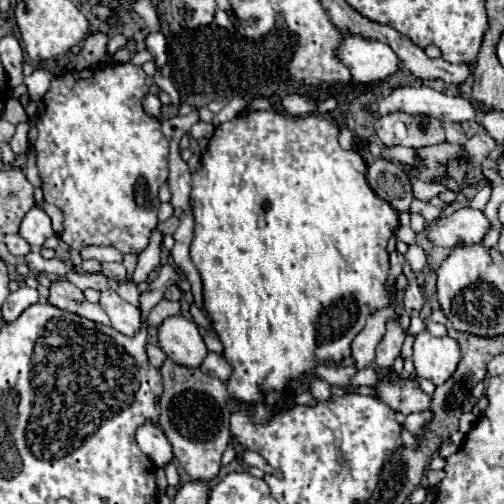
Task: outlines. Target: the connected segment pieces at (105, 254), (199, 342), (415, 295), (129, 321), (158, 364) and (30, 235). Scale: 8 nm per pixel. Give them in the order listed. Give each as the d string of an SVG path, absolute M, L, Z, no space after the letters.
M88 246L88 248L82 248L80 250L80 258L82 260L96 258L100 262L122 262L122 254L116 248L112 248L112 246L108 246L108 248L104 248L104 246Z
M182 316L166 318L158 328L158 340L166 356L186 368L198 368L204 362L204 356L208 356L198 326Z
M408 284L408 288L404 290L404 306L408 310L420 310L424 306L424 294L420 290L418 284Z
M104 290L100 294L100 298L102 298L100 306L104 308L112 326L118 332L122 332L126 336L134 336L140 330L142 322L140 322L140 310L136 306L122 300L116 290Z
M148 344L148 358L150 358L150 364L152 364L154 368L162 368L162 364L164 364L164 360L166 360L164 352L162 352L158 346L152 346L152 344Z
M32 208L22 224L20 224L20 236L32 246L32 248L40 248L44 244L46 238L54 236L54 230L52 230L52 222L50 222L50 216L40 210L40 208Z

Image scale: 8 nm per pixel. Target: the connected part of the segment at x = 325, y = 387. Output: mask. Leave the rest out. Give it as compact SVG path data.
M318 378L310 380L308 390L316 400L328 400L330 398L330 384L324 382L324 380L318 380Z

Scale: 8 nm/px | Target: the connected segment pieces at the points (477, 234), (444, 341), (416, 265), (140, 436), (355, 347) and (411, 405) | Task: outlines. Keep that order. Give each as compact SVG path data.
M460 208L454 214L442 216L426 228L426 238L442 248L456 248L456 244L480 242L488 230L488 218L480 210Z
M426 330L414 342L414 366L420 378L430 380L434 386L444 384L460 362L460 350L450 336L436 338Z
M410 246L408 252L404 254L404 258L406 258L406 262L410 264L410 268L412 268L414 272L422 270L424 264L426 264L426 256L424 256L424 250L422 250L420 246Z
M146 422L142 428L138 428L136 442L140 450L156 464L156 468L164 468L172 462L172 446L158 426Z
M388 306L384 310L378 310L376 314L372 314L364 326L364 330L354 338L352 346L350 346L350 356L354 358L356 362L356 368L362 370L362 368L368 368L374 364L374 350L376 350L376 344L382 340L384 336L384 326L386 322L394 316L394 308Z
M376 368L378 384L374 386L376 398L384 404L388 404L392 410L402 414L412 412L424 412L430 408L430 398L422 392L418 380L414 376L402 378L394 368Z

